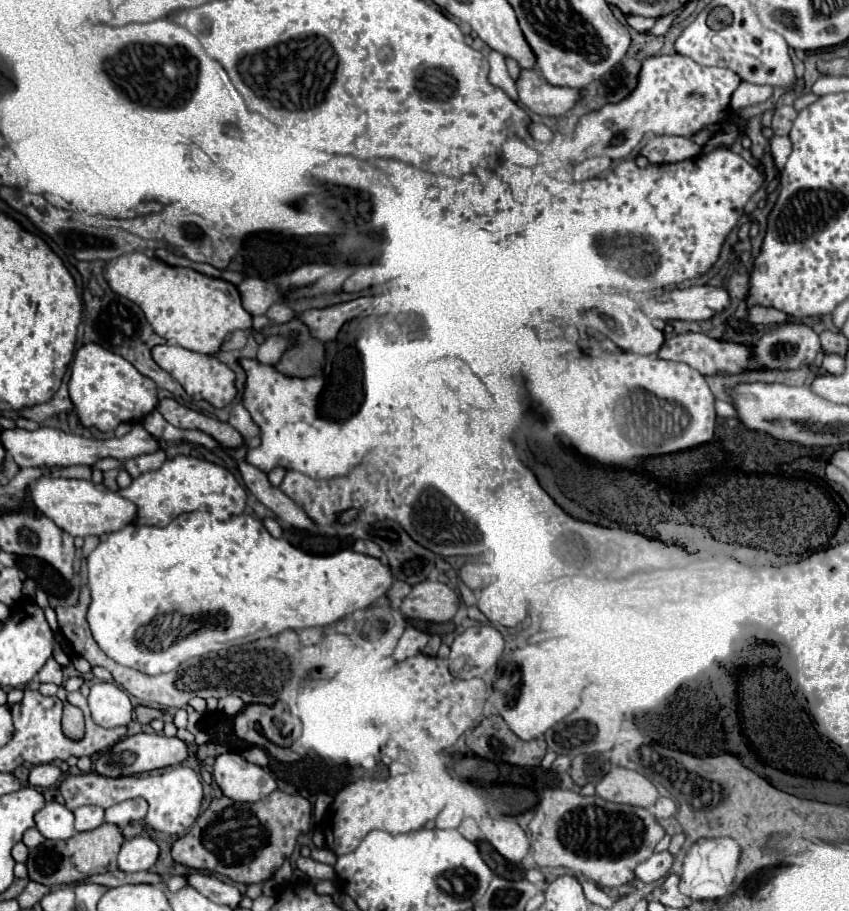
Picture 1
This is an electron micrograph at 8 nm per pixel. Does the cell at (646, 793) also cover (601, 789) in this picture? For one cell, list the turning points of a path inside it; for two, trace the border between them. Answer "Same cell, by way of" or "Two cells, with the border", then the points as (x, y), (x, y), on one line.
Same cell, by way of (606, 784)

